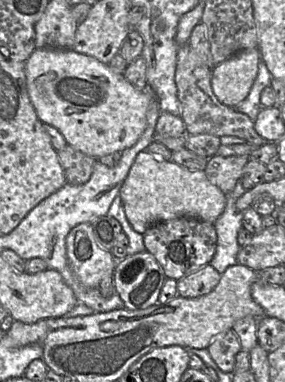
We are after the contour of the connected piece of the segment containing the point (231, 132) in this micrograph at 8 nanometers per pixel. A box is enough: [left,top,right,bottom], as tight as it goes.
[175,42,267,146]

